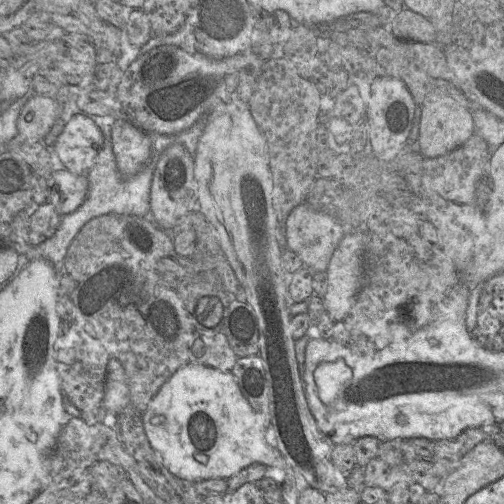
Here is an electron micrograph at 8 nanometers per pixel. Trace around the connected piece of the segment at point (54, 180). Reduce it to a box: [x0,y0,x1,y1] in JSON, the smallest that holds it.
[47,169,88,216]

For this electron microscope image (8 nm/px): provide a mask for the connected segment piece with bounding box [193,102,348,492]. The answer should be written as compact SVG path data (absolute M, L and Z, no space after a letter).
M227 103L217 106L205 118L205 126L194 154L194 175L198 185L198 202L227 262L232 267L247 302L252 306L259 324L259 356L270 378L270 418L277 449L286 461L286 473L300 473L309 487L322 492L322 488L347 488L347 479L332 462L332 444L322 434L312 415L296 359L295 340L291 332L290 306L293 303L285 286L282 267L283 248L278 242L279 221L272 203L272 177L269 167L267 141L256 124L248 104Z

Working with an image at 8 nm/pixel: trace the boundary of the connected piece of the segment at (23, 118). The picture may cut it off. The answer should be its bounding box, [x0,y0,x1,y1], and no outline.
[18,95,61,142]

